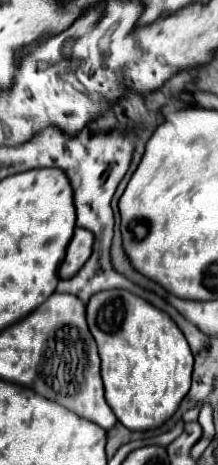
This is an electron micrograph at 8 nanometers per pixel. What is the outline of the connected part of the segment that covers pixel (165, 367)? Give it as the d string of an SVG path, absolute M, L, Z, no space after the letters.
M110 289L90 297L86 321L98 345L106 401L118 421L132 431L156 429L168 421L190 389L194 365L186 337L170 315L130 291Z

